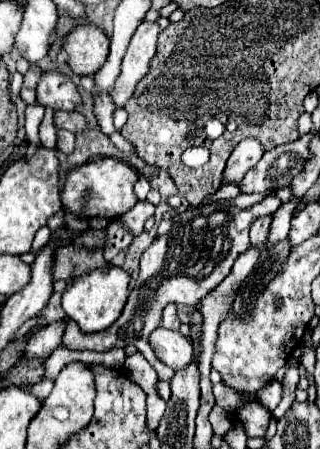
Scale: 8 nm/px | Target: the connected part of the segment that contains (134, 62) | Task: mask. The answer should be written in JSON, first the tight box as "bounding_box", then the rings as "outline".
{"bounding_box":[112,21,160,107],"outline":[[[142,21],[126,49],[126,55],[122,59],[122,73],[118,81],[114,83],[112,99],[118,107],[124,107],[124,103],[132,97],[136,83],[148,73],[150,59],[156,53],[156,39],[158,39],[160,27],[152,21]]]}

